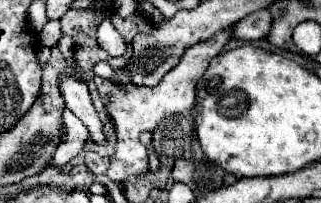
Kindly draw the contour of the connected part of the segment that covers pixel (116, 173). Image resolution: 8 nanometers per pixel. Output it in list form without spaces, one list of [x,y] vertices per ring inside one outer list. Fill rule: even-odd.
[[[223,29],[219,33],[215,33],[213,37],[191,45],[183,55],[181,61],[161,79],[159,85],[155,87],[137,87],[137,85],[115,85],[107,79],[95,77],[97,89],[101,93],[101,99],[105,101],[105,109],[109,113],[109,117],[115,123],[117,129],[117,151],[113,157],[99,157],[97,153],[87,153],[85,155],[85,163],[87,167],[95,173],[95,175],[107,175],[109,179],[123,183],[123,179],[131,177],[131,175],[145,175],[149,171],[149,161],[147,161],[147,149],[145,145],[139,141],[139,135],[143,131],[153,131],[155,125],[159,125],[159,121],[167,115],[179,115],[179,113],[189,113],[195,105],[195,87],[197,81],[203,77],[203,73],[207,71],[209,63],[213,57],[217,57],[225,43],[233,37],[233,29]]]

